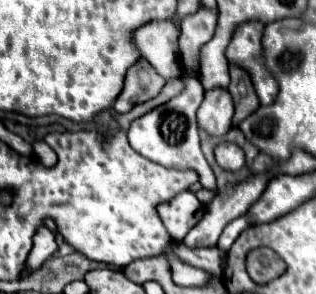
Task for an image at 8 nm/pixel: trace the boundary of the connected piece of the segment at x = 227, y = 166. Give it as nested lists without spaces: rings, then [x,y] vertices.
[[[220,142],[214,150],[216,154],[216,162],[218,166],[222,166],[224,170],[236,172],[244,166],[244,150],[238,144],[232,142]]]

